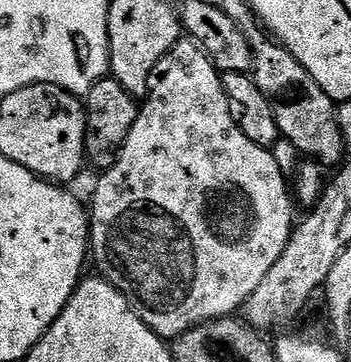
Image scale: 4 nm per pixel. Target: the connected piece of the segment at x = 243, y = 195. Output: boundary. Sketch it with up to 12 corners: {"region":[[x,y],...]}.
{"region":[[194,41],[88,209],[164,339],[237,314],[295,202]]}

